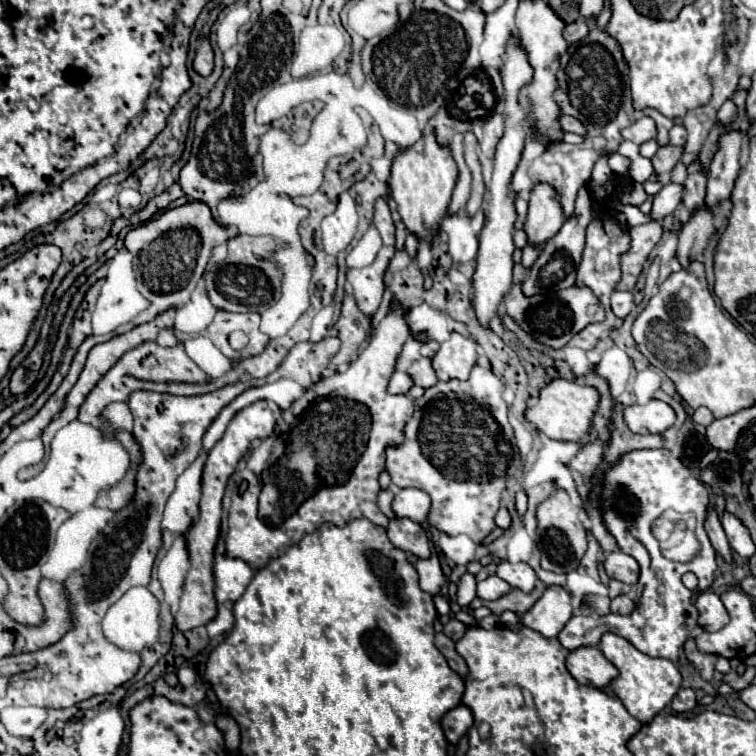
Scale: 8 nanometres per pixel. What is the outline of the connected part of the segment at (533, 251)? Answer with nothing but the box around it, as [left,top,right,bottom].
[521,245,542,269]

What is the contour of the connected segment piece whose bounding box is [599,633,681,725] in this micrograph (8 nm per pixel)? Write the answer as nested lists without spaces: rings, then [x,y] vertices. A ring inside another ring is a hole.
[[[605,633],[599,641],[601,653],[617,667],[619,675],[611,681],[611,689],[613,693],[623,701],[625,709],[643,725],[651,723],[653,717],[671,703],[673,695],[679,691],[681,687],[681,673],[675,661],[671,659],[663,659],[663,657],[649,657],[645,653],[641,653],[639,649],[635,649],[629,641],[625,641],[623,637],[615,635],[615,633]]]

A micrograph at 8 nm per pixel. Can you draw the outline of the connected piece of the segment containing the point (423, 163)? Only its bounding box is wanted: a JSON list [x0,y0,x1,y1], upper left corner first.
[389,129,457,239]

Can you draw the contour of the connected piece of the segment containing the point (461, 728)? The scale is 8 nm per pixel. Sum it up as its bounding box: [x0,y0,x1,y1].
[441,705,473,743]

